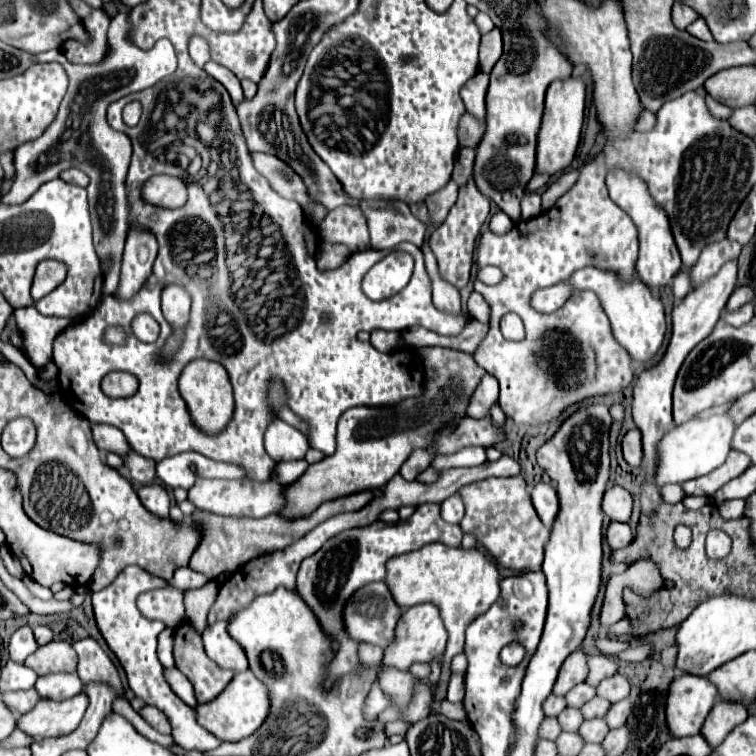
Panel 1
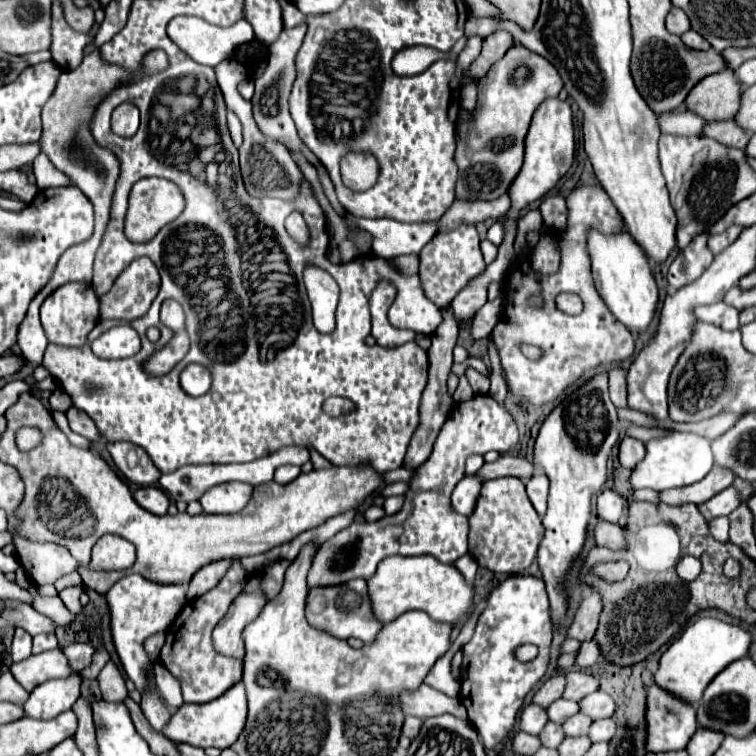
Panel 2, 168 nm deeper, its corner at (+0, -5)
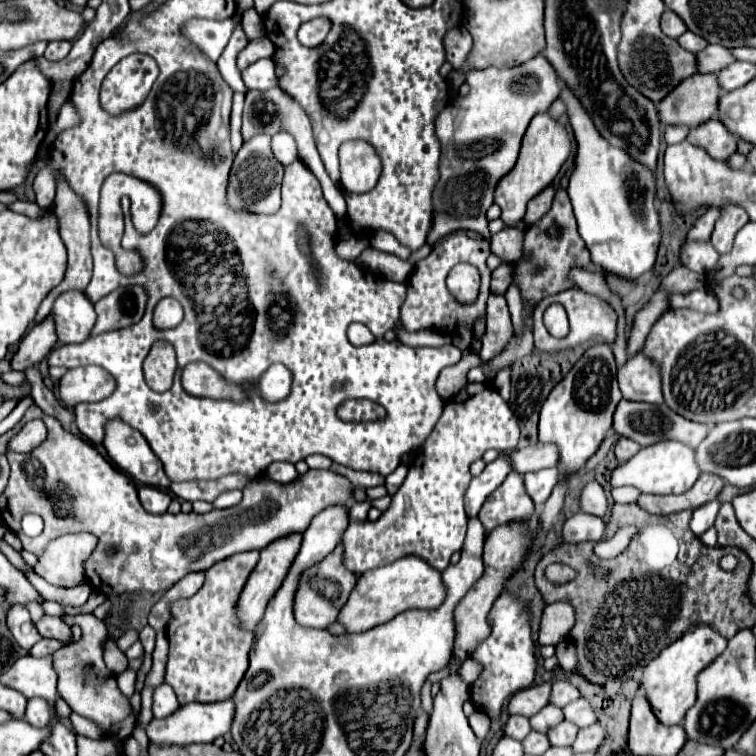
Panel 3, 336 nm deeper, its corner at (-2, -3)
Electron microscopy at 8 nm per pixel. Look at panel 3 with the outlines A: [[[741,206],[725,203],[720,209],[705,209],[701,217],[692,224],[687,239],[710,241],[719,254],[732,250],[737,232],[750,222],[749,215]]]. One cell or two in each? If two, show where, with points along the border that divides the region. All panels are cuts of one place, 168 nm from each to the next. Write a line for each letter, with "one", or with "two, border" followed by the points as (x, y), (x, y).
A: two, border (720, 209), (720, 216), (714, 224), (710, 240)

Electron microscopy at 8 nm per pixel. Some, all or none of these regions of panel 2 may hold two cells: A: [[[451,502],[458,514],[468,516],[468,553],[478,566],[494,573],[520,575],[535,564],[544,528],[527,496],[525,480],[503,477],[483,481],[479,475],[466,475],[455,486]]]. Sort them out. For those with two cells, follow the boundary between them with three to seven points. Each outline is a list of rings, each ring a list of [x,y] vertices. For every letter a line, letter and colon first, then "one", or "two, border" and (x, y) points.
A: two, border (484, 481), (474, 509), (468, 517)

